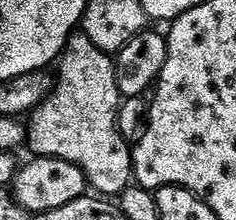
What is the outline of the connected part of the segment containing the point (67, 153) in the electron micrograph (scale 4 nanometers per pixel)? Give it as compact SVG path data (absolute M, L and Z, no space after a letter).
M75 33L66 41L66 50L57 60L58 79L53 84L52 90L38 107L34 108L29 116L28 147L34 150L33 154L47 159L63 159L76 164L88 180L89 186L94 187L99 196L118 197L127 187L131 186L134 174L134 161L132 158L131 144L117 139L114 134L118 131L118 82L114 68L115 60L107 52L101 51L86 35Z

